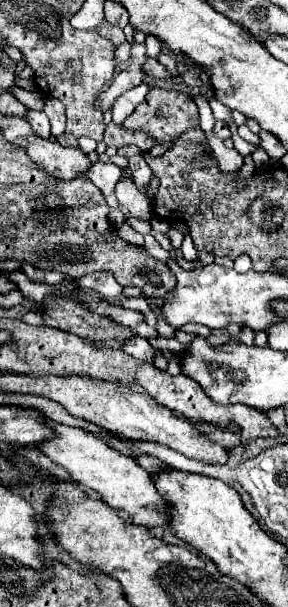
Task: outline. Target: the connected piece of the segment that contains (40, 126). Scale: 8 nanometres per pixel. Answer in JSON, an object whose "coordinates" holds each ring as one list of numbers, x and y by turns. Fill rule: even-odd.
{"coordinates":[[29,108,23,118,27,120,27,124,33,128,33,132,35,132,37,136,47,138,47,116,45,116,45,112,31,110,31,108]]}

